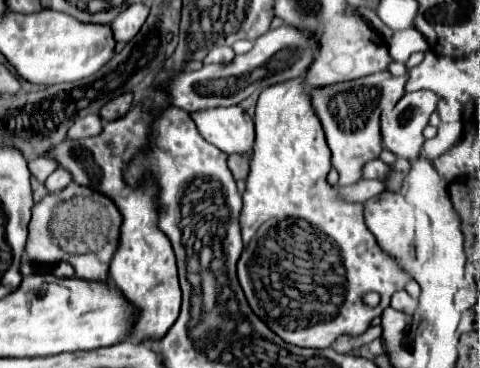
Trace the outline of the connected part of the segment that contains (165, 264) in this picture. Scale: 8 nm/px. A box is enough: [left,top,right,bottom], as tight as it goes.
[49,106,181,342]

